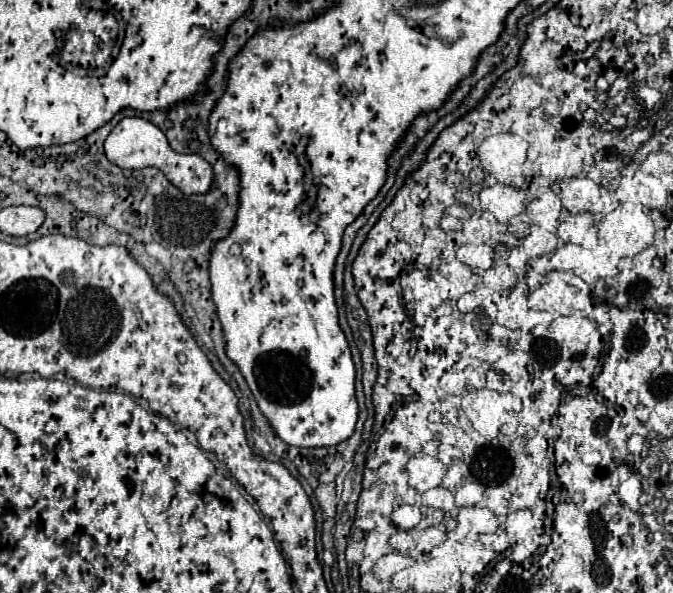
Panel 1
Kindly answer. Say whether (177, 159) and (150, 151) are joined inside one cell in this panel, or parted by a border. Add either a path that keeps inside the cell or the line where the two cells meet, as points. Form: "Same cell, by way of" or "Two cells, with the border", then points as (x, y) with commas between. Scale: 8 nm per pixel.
Same cell, by way of (150, 152)

